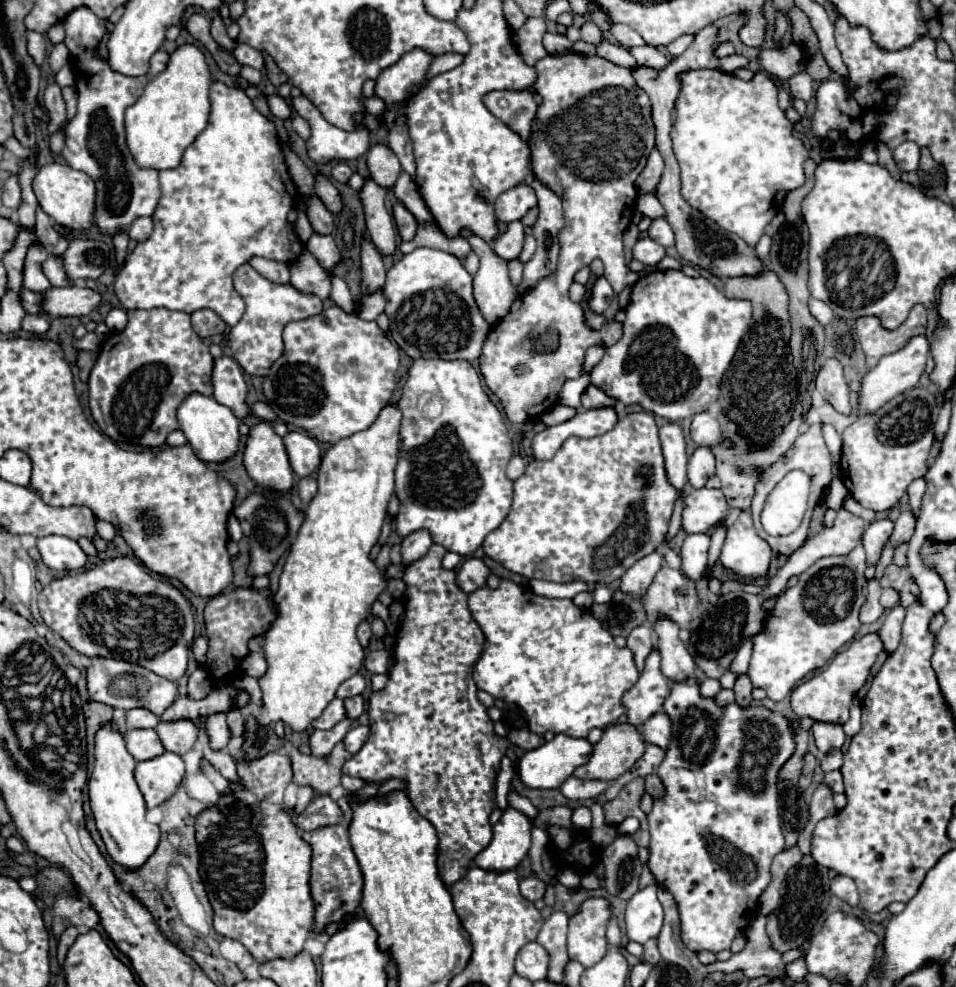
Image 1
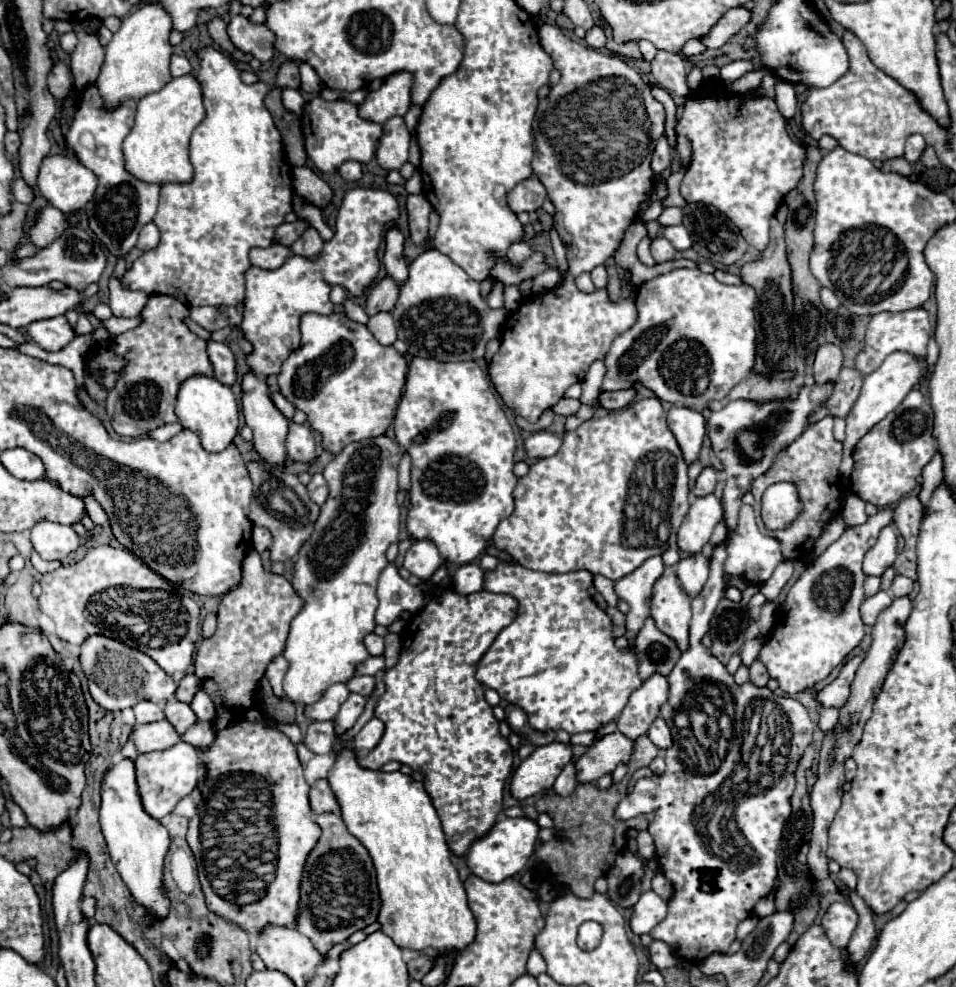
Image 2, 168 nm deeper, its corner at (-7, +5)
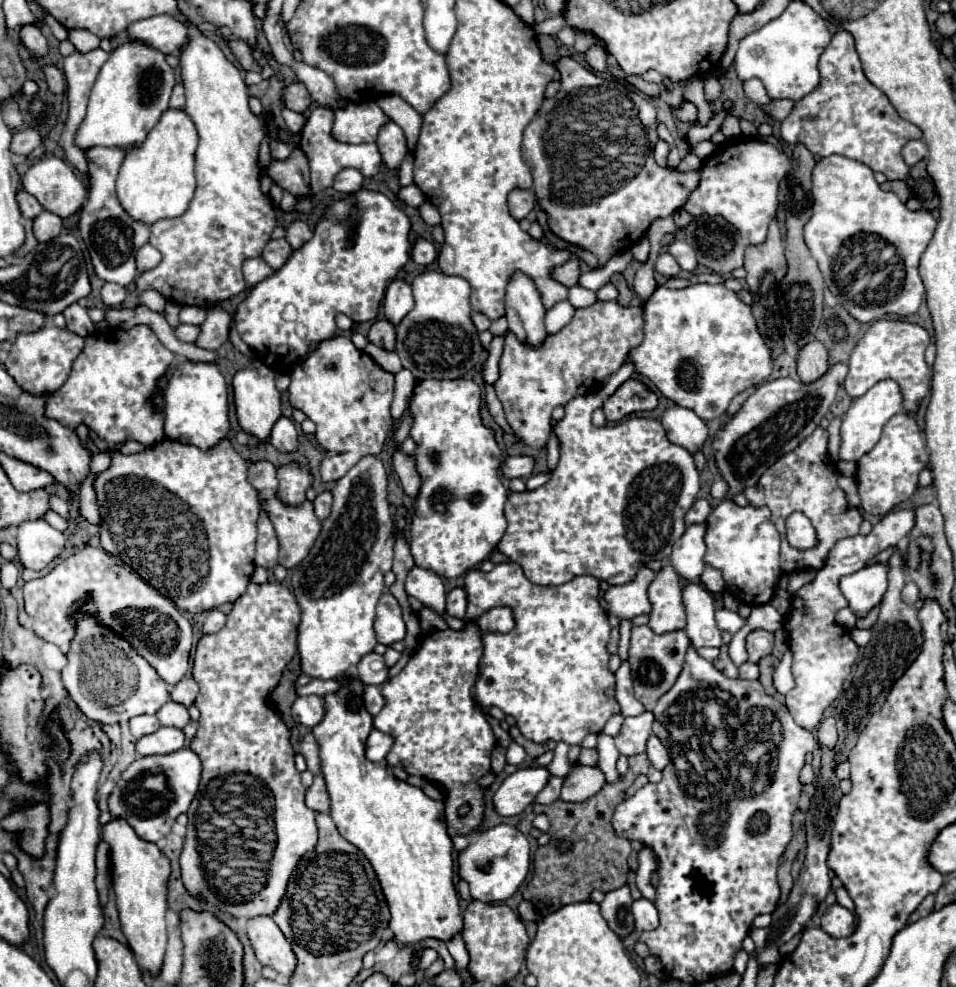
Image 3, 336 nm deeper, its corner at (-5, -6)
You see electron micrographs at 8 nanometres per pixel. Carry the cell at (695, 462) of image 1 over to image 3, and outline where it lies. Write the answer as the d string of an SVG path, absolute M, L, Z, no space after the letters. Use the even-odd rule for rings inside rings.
M696 499L696 503L690 507L688 515L686 515L686 523L692 525L692 523L702 523L706 521L710 515L710 503L706 499Z

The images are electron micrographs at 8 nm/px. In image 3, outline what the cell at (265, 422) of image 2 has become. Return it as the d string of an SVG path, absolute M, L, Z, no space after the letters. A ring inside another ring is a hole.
M258 367L258 369L242 369L234 377L234 403L236 403L236 417L240 427L256 437L260 443L270 443L270 433L274 423L282 417L280 411L280 391L274 385L274 371L270 367Z

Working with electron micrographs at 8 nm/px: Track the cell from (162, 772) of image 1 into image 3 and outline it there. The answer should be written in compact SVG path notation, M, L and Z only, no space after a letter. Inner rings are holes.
M184 747L170 755L140 757L122 773L120 781L116 783L108 799L108 805L114 817L120 815L128 819L128 823L134 827L140 839L156 843L172 829L176 817L188 811L190 801L198 791L198 781L200 781L200 759L192 749Z

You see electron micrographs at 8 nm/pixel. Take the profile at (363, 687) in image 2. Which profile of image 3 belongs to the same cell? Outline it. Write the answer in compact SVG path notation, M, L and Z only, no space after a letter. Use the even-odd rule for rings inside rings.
M366 685L364 687L364 707L368 709L370 715L376 715L384 707L384 697L380 693L380 687L376 685Z

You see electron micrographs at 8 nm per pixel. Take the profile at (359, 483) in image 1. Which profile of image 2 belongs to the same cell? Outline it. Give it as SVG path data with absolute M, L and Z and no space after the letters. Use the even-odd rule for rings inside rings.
M388 436L368 438L348 444L334 460L324 468L324 478L330 486L330 496L320 510L312 536L298 552L294 566L292 586L304 600L304 608L292 620L284 658L290 662L290 670L284 676L284 692L290 700L312 704L322 698L324 690L336 682L348 682L354 676L356 664L368 658L364 648L364 636L374 632L374 614L378 608L376 584L380 572L386 568L386 550L398 542L400 532L400 508L396 502L398 492L398 462L402 450Z

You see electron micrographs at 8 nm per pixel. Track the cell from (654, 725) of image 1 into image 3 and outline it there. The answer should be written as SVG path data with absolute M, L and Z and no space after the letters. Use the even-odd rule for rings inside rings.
M652 733L650 739L648 739L648 747L646 747L646 755L650 759L650 763L656 767L656 769L664 769L668 763L670 763L670 755L666 751L666 747L660 743L660 739Z

